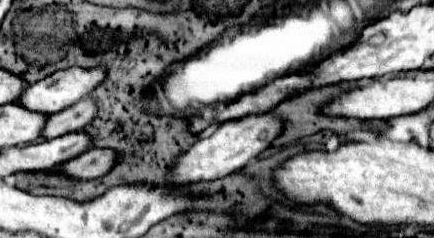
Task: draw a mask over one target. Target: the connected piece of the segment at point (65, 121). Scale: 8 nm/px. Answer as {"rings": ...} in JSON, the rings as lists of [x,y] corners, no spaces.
{"rings":[[[81,99],[77,101],[77,105],[71,105],[61,113],[53,113],[51,117],[47,117],[45,127],[41,129],[41,137],[55,139],[55,137],[79,131],[83,129],[83,125],[89,123],[89,119],[93,119],[93,101]]]}

